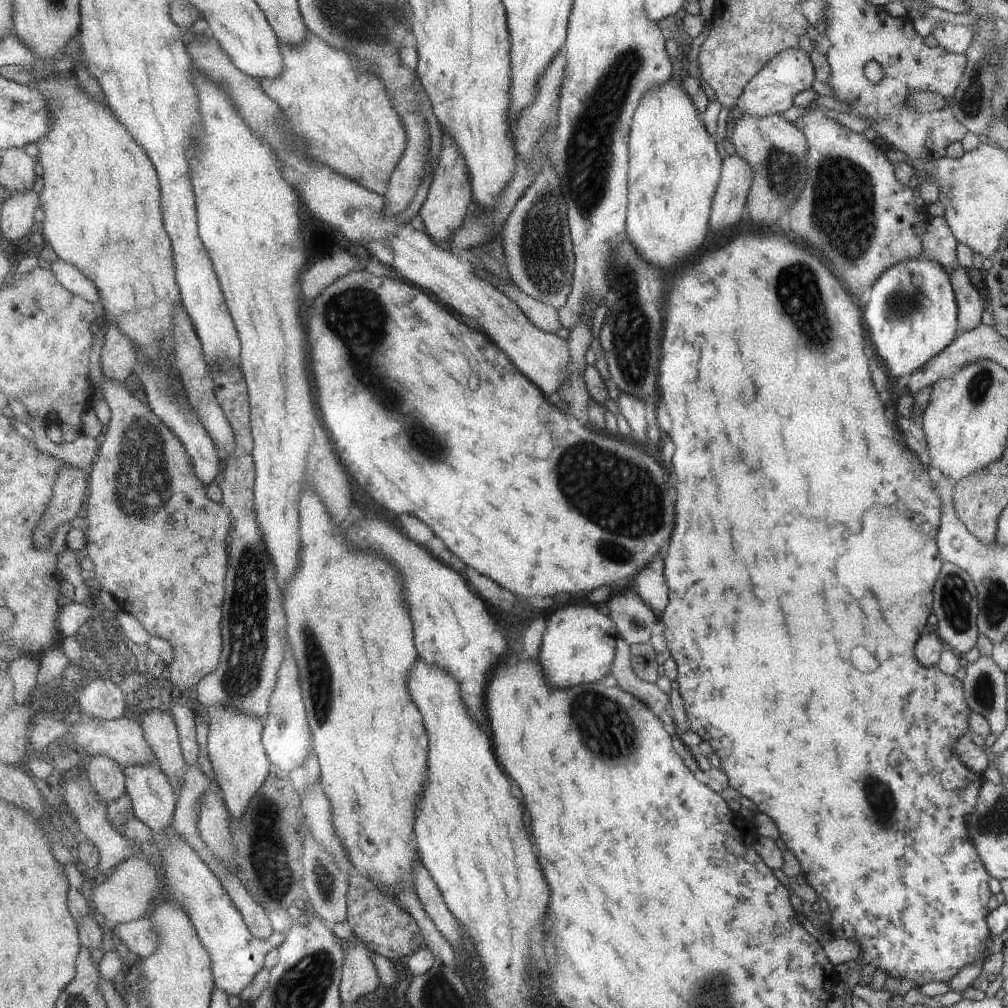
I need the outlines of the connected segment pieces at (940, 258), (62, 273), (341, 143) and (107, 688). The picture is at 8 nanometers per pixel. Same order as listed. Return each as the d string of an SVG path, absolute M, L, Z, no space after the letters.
M930 217L924 231L925 234L921 239L921 254L930 261L935 261L948 276L957 264L955 246L958 242L952 237L942 217Z
M59 258L50 264L49 267L67 290L89 302L99 305L100 296L97 287L76 266Z
M309 28L308 38L299 47L290 47L283 45L281 42L280 46L280 49L284 54L284 73L281 74L278 79L266 78L259 80L262 84L262 89L284 110L286 117L288 118L288 122L286 123L288 133L301 137L306 144L308 155L311 155L316 161L333 167L336 171L347 175L361 186L385 196L388 193L392 174L396 172L397 165L400 164L401 157L407 148L408 134L397 109L394 107L394 102L386 91L382 79L380 79L374 71L361 71L358 66L359 60L356 57L350 55L346 50L337 50L336 48L329 46L327 41L324 41L319 35L316 35L309 30Z
M103 675L90 682L83 697L80 703L85 716L112 721L129 715L126 697L121 693L121 689L108 678L105 680Z

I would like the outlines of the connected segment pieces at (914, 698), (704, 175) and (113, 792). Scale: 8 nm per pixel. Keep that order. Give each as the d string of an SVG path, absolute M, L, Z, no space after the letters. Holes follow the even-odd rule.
M739 232L739 234L731 237L731 240L723 242L719 248L709 250L709 252L705 250L705 254L699 258L699 262L691 264L685 270L685 274L677 280L677 284L671 290L671 296L669 296L669 314L667 314L667 324L665 324L663 358L661 358L661 370L659 370L659 386L661 386L663 398L665 398L667 408L669 408L667 412L671 414L673 424L675 424L675 428L671 432L671 438L673 438L673 442L677 446L677 452L673 456L673 462L675 462L673 466L677 470L677 484L675 484L675 488L679 492L677 494L677 502L679 502L677 504L677 526L673 530L673 540L671 540L671 548L669 548L669 556L665 560L667 564L664 570L669 587L670 603L660 618L664 624L663 636L670 656L673 656L675 662L679 664L679 678L677 678L677 682L681 682L681 694L685 698L685 708L687 708L693 732L701 732L701 726L705 728L705 742L711 746L713 754L719 758L719 762L721 762L719 770L727 776L729 786L735 792L739 792L745 798L749 798L751 802L755 802L757 810L763 812L765 816L769 816L775 822L781 840L785 842L785 846L797 858L797 864L799 864L799 868L801 868L801 872L805 876L805 882L815 890L822 908L829 910L829 914L831 914L828 927L831 936L833 938L841 937L845 938L845 940L857 942L859 953L851 964L857 963L859 968L865 966L865 964L873 964L876 968L875 971L882 970L887 977L892 979L905 979L911 988L913 988L913 985L920 987L922 984L935 982L935 980L947 983L964 966L979 961L982 956L985 956L986 941L991 936L986 925L988 913L986 907L987 900L992 894L987 886L990 876L977 856L977 851L970 839L965 822L965 817L973 812L984 778L975 771L969 770L969 767L963 766L957 760L958 756L953 754L955 740L963 735L970 735L968 732L968 716L971 710L964 701L962 682L955 679L955 677L939 672L936 666L923 668L913 658L913 650L911 648L915 646L915 640L921 634L921 626L925 626L925 618L931 612L932 588L942 565L942 560L934 541L937 525L940 521L940 500L937 498L937 486L928 479L930 470L925 464L919 463L914 455L909 458L905 456L905 454L911 454L906 444L899 446L897 442L893 442L894 430L883 418L883 406L881 406L881 402L879 402L879 398L877 398L877 394L875 394L875 390L871 386L869 372L867 372L867 358L865 358L865 352L863 352L863 344L866 343L866 338L863 338L863 336L866 336L866 334L863 325L859 322L861 317L860 306L861 304L857 300L855 300L855 304L851 302L849 294L839 286L839 282L831 276L831 272L817 260L817 256L813 256L807 248L803 248L801 243L791 240L789 234L781 234L781 232L775 232L775 234L767 234L767 232ZM855 646L863 646L877 660L877 668L873 672L861 674L861 672L857 672L851 666L849 650L855 648Z
M667 81L656 89L650 89L641 101L633 117L629 162L628 239L644 261L669 270L687 258L689 252L703 246L711 196L715 196L717 180L720 180L717 150L705 132L695 103L682 89L682 82L671 84Z
M90 755L90 759L83 765L82 774L96 786L107 806L127 791L124 767L109 755Z

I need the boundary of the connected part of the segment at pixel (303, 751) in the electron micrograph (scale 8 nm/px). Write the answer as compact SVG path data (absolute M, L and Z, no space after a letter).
M291 645L286 646L284 661L278 672L277 684L270 700L270 711L267 715L267 724L264 726L262 742L266 753L273 765L291 774L295 768L303 766L313 750L313 734L307 722L307 712L301 694L301 678L299 666Z

